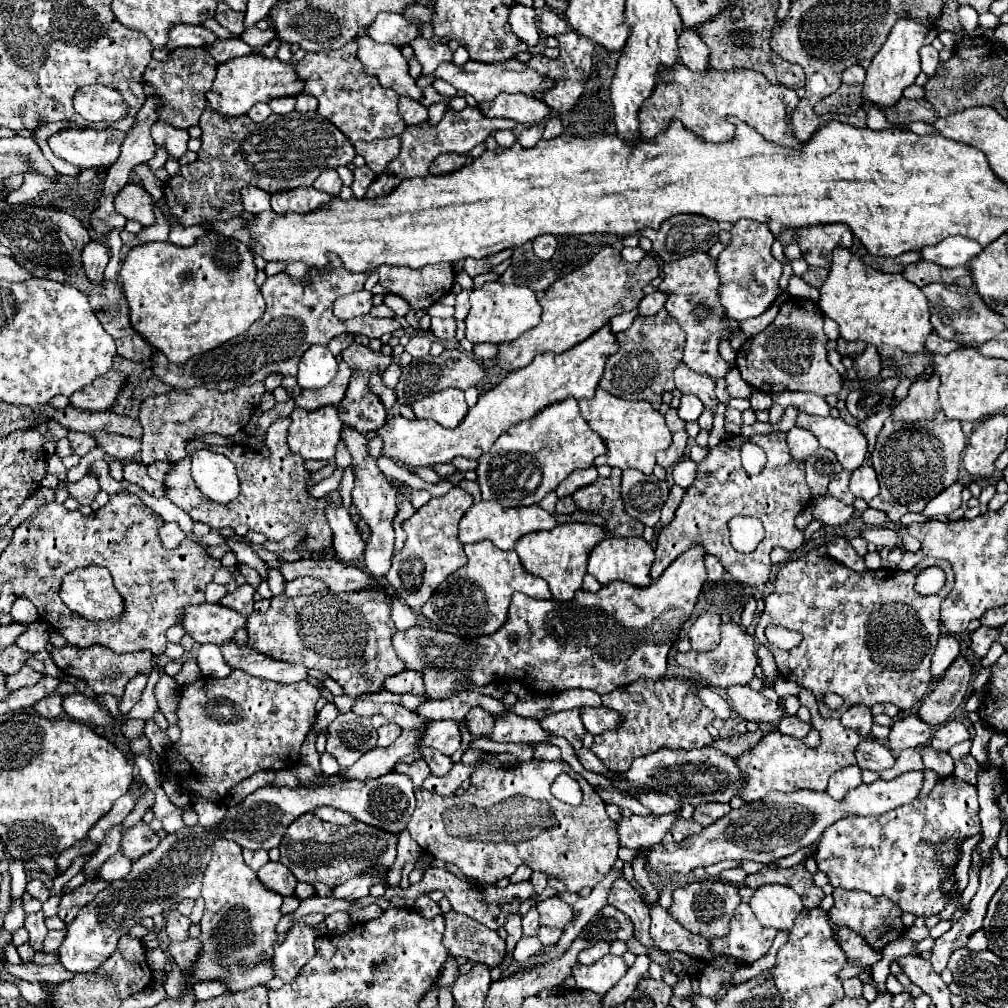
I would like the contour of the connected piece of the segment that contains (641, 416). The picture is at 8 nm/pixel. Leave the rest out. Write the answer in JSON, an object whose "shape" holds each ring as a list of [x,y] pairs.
{"shape":[[[602,388],[596,390],[594,398],[580,400],[580,416],[588,422],[588,426],[600,434],[600,438],[606,442],[608,452],[604,456],[598,456],[594,460],[596,466],[616,466],[622,470],[640,470],[644,474],[652,474],[656,466],[656,452],[666,450],[672,442],[672,432],[668,430],[664,416],[656,412],[648,402],[628,402],[622,398],[616,398]]]}

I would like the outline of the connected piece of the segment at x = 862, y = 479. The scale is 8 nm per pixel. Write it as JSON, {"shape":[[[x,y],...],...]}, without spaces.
{"shape":[[[872,466],[856,468],[850,480],[850,490],[856,498],[862,498],[866,502],[878,496],[878,478],[876,478],[874,468]]]}

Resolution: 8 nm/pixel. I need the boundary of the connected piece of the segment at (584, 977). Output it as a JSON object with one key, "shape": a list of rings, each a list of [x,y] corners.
{"shape":[[[606,954],[592,966],[576,964],[576,968],[572,968],[572,976],[576,978],[576,988],[592,990],[602,996],[626,974],[626,970],[628,966],[620,956]]]}

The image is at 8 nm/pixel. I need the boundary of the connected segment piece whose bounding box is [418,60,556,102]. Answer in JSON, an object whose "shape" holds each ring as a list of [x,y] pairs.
{"shape":[[[468,60],[464,66],[456,66],[456,64],[440,64],[440,68],[436,68],[436,72],[432,76],[420,76],[418,78],[418,86],[426,88],[430,82],[434,82],[436,78],[442,78],[446,82],[450,82],[456,90],[462,90],[470,96],[474,96],[477,102],[484,102],[496,98],[502,92],[524,92],[524,94],[544,94],[550,88],[554,88],[554,80],[550,76],[542,76],[536,70],[528,68],[524,62],[518,60],[510,60],[510,62],[502,62],[502,64],[480,64],[474,60]]]}

